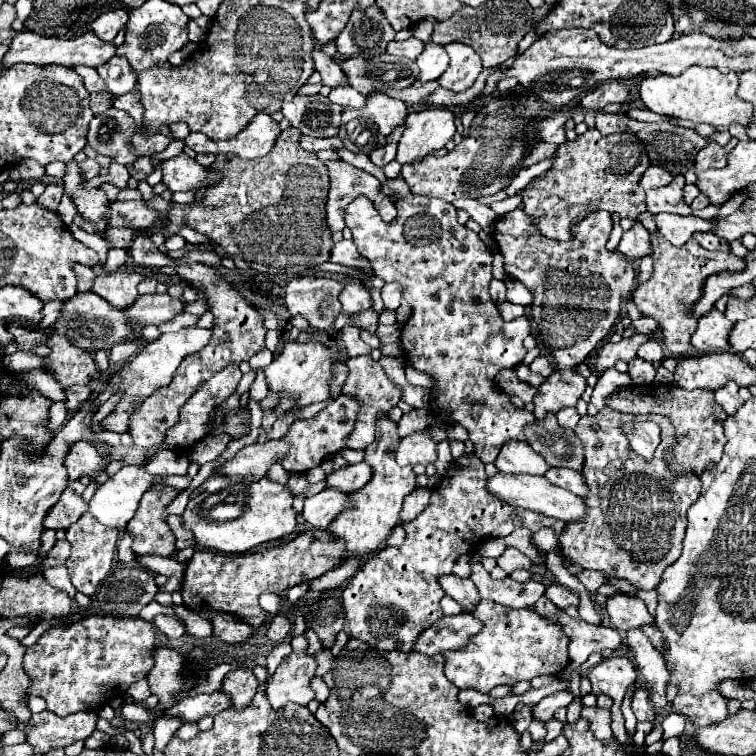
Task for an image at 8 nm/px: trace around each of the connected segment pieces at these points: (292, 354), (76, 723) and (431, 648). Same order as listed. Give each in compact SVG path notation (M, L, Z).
M323 341L307 343L287 343L283 351L265 367L265 379L271 391L281 391L283 395L293 395L297 407L311 405L315 401L329 399L329 379L333 377L333 365L339 361L339 347L335 343L327 345Z
M51 711L32 714L26 725L27 743L35 753L49 753L57 747L67 747L75 741L85 741L97 725L95 711L81 711L67 717L59 717Z
M459 613L453 617L445 617L437 625L425 629L415 645L415 651L425 655L445 653L465 649L471 637L475 637L483 629L481 621L471 613Z

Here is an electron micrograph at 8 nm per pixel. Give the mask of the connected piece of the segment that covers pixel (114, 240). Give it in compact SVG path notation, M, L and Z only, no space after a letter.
M111 227L107 237L109 237L107 243L109 243L111 249L115 249L115 247L129 247L133 237L135 237L135 231L133 229L115 229L115 227Z

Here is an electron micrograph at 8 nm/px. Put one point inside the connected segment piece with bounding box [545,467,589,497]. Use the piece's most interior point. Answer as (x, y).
(568, 479)

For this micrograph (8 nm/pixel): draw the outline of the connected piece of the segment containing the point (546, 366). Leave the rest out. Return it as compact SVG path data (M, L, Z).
M541 355L541 357L537 357L531 365L529 365L535 373L539 373L539 375L543 375L543 377L549 377L551 373L553 373L553 365L551 365L551 361L549 361L549 357L545 357L545 355Z

